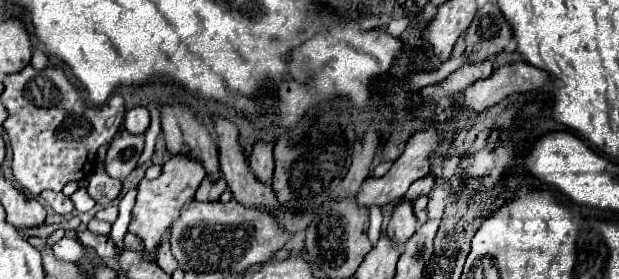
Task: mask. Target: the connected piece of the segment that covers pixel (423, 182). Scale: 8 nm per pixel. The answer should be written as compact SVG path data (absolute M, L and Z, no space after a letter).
M431 173L431 175L415 181L415 183L409 187L409 191L405 193L405 197L409 197L409 199L413 201L413 199L417 199L417 197L421 197L421 195L427 195L433 185L435 185L435 175Z

